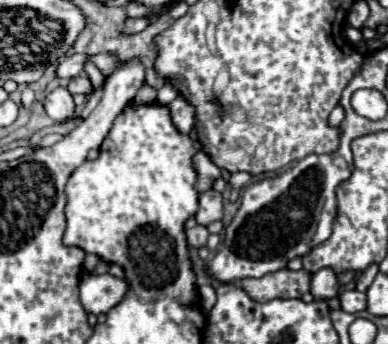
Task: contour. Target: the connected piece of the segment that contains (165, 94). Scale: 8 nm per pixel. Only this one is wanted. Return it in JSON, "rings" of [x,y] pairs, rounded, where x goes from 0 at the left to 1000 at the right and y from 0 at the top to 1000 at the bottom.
{"rings":[[[428,238],[412,262],[407,262],[407,273],[402,273],[402,302],[412,302],[412,308],[433,308],[448,285],[454,285],[454,262],[443,256],[443,244],[438,238]]]}

